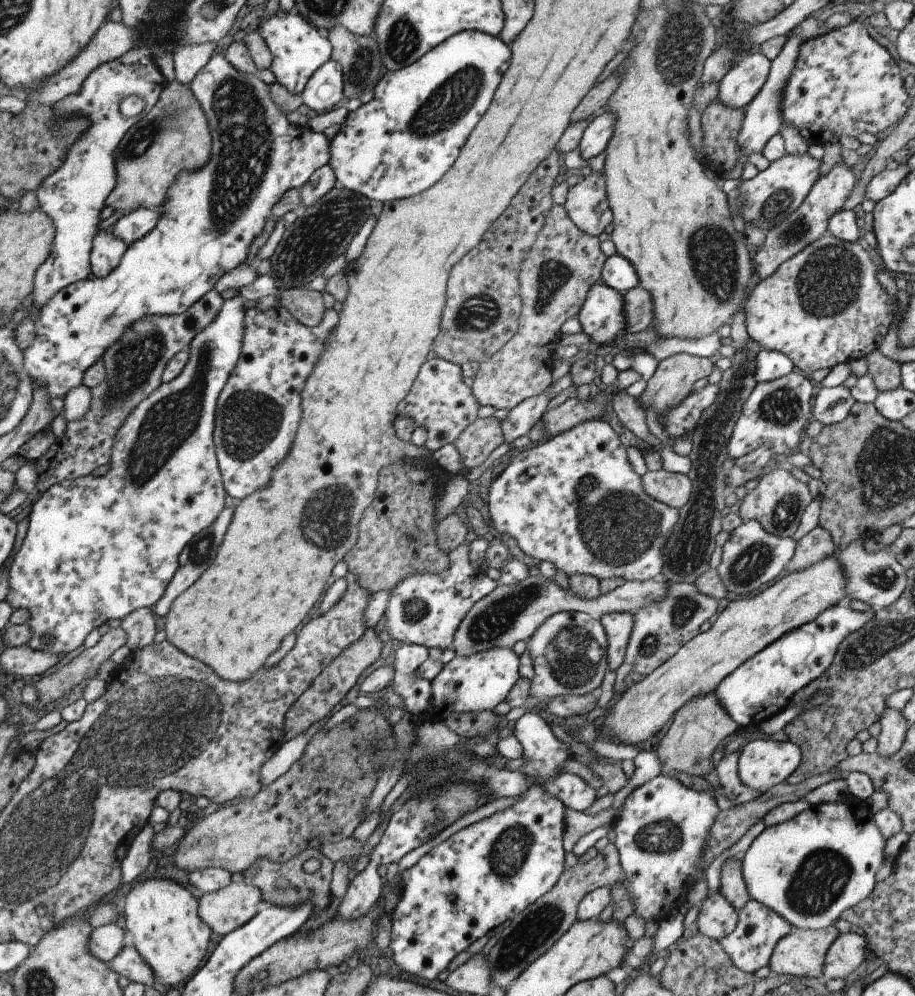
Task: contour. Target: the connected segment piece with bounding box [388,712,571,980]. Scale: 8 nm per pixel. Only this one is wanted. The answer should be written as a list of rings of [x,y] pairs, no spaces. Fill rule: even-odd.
[[[525,712],[522,716],[517,718],[514,722],[513,736],[521,744],[523,752],[522,758],[525,759],[525,764],[523,764],[523,773],[528,779],[532,780],[532,786],[529,787],[525,792],[520,793],[521,798],[511,807],[506,810],[495,812],[489,815],[487,818],[480,819],[466,827],[460,829],[456,833],[452,834],[445,841],[435,846],[427,854],[419,858],[415,864],[407,868],[399,874],[402,878],[402,892],[400,894],[399,900],[396,902],[394,909],[389,913],[390,923],[391,923],[391,935],[389,948],[392,950],[392,960],[395,965],[403,972],[408,972],[411,976],[417,976],[417,978],[423,978],[423,980],[433,980],[437,979],[437,974],[441,972],[444,968],[447,968],[449,961],[461,951],[465,951],[465,948],[469,946],[472,942],[475,942],[477,938],[485,936],[489,930],[493,930],[495,927],[499,926],[505,920],[511,920],[514,916],[517,916],[519,911],[522,911],[529,906],[534,900],[539,898],[548,888],[551,888],[563,868],[563,856],[565,852],[562,847],[562,826],[563,826],[563,809],[564,806],[550,793],[546,793],[542,789],[542,780],[550,779],[555,775],[555,768],[559,768],[563,764],[564,760],[571,758],[569,749],[567,748],[567,743],[569,738],[566,738],[557,729],[550,728],[539,715],[533,712]]]

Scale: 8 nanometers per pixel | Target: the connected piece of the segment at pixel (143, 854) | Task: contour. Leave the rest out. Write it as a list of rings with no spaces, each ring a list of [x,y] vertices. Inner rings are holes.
[[[148,822],[132,838],[120,866],[122,883],[131,884],[131,882],[137,881],[137,878],[141,876],[147,864],[149,864],[149,857],[155,855],[152,854],[153,835],[152,824]]]

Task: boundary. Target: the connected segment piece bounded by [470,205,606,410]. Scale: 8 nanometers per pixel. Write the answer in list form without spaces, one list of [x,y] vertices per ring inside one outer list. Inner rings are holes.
[[[553,205],[546,214],[543,228],[534,240],[532,248],[527,250],[526,257],[520,265],[518,281],[522,302],[518,318],[518,329],[515,334],[485,362],[478,363],[478,369],[471,384],[471,394],[477,399],[480,406],[494,406],[498,408],[513,408],[522,400],[530,399],[545,392],[550,387],[550,366],[554,354],[554,346],[560,338],[559,328],[568,318],[573,318],[583,304],[587,289],[599,280],[602,264],[606,259],[600,249],[597,237],[580,231],[567,216],[565,209]]]

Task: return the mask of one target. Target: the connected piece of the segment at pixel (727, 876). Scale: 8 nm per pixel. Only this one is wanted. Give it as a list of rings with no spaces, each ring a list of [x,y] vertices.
[[[739,856],[726,858],[721,864],[717,892],[722,894],[736,911],[749,900],[750,896],[741,876]]]

